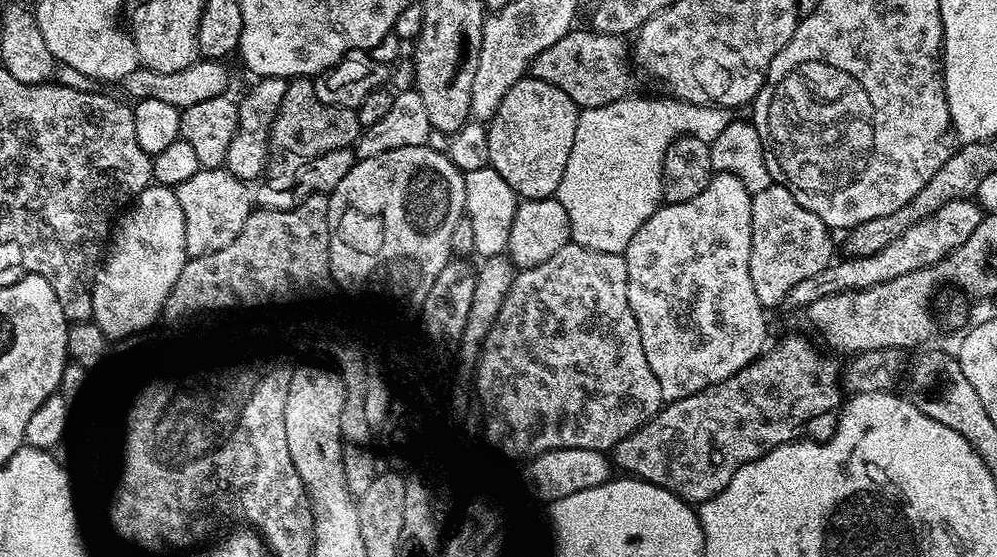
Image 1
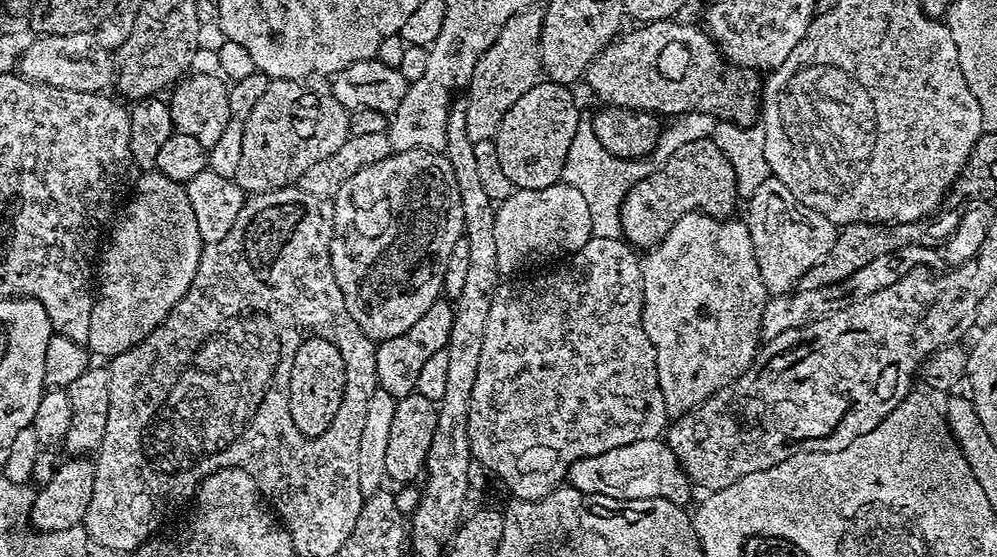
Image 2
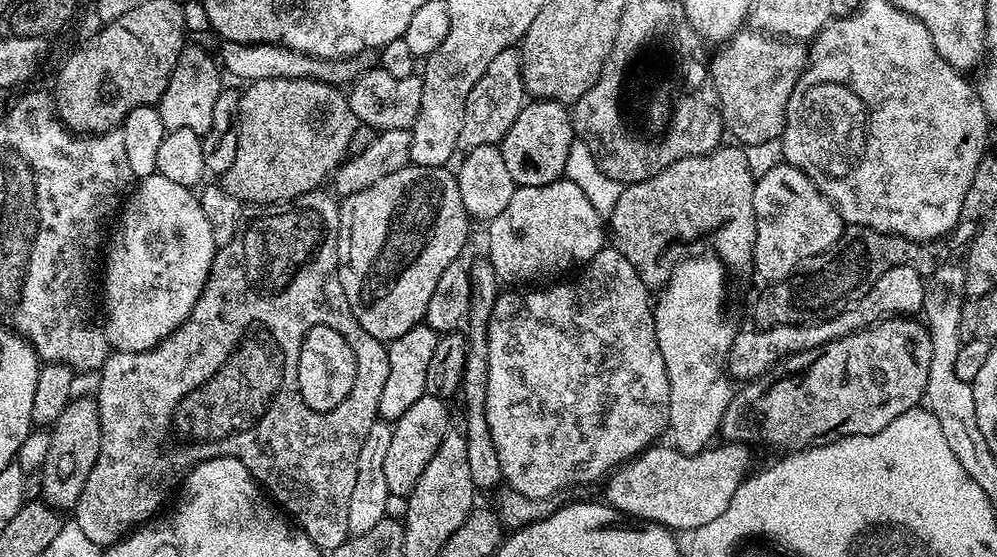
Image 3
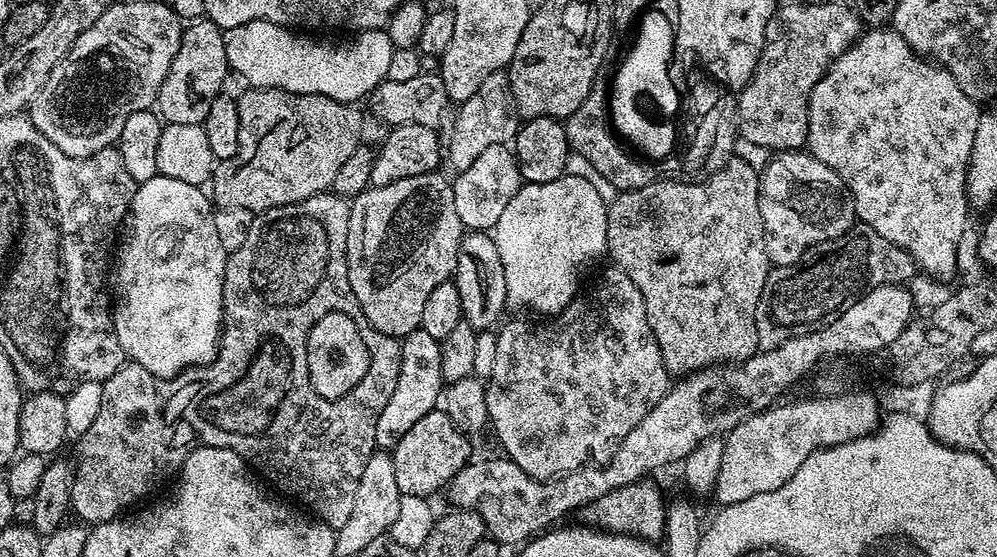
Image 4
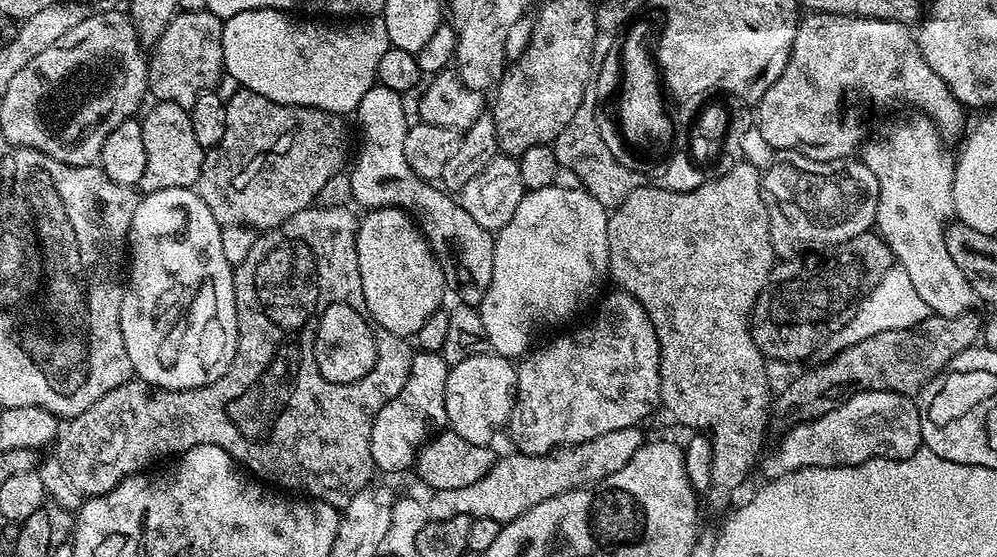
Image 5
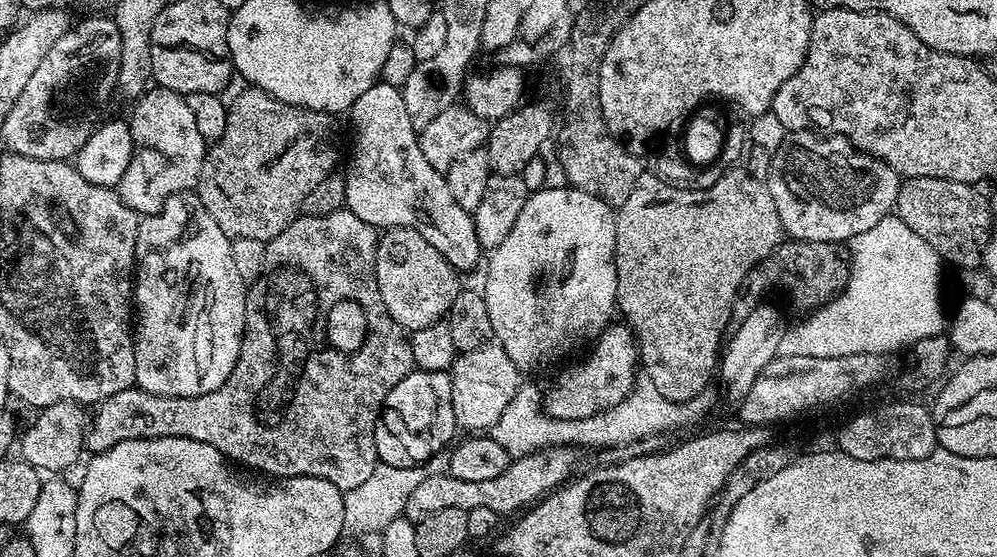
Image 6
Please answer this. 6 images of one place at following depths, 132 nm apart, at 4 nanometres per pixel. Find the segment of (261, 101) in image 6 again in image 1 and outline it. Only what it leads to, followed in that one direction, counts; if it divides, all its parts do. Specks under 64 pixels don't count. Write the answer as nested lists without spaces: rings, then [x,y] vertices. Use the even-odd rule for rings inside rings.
[[[292,78],[288,80],[286,98],[282,98],[282,106],[272,124],[270,140],[282,151],[300,156],[296,158],[311,158],[335,148],[352,148],[359,140],[361,131],[360,117],[353,109],[340,108],[318,98],[315,83],[311,79]]]

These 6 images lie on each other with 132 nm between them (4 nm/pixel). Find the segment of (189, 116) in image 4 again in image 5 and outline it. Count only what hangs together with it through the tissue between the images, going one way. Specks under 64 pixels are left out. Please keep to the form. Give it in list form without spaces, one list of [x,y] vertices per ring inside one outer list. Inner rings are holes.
[[[199,10],[200,12],[184,12],[177,11],[170,23],[166,26],[166,30],[160,35],[160,39],[154,45],[154,51],[151,53],[150,63],[148,64],[148,87],[151,95],[156,95],[157,101],[169,100],[191,109],[192,103],[196,101],[196,96],[203,92],[215,89],[216,83],[219,82],[220,76],[225,75],[224,55],[222,54],[222,30],[224,29],[224,21],[220,17],[207,10]]]

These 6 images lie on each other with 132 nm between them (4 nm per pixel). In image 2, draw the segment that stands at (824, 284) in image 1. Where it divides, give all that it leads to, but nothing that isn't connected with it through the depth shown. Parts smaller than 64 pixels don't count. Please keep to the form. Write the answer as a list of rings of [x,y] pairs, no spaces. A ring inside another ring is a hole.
[[[912,244],[903,252],[882,254],[882,258],[874,258],[874,262],[862,266],[862,270],[858,270],[858,274],[850,274],[850,278],[829,288],[819,288],[818,290],[800,288],[782,296],[769,295],[762,314],[761,337],[765,341],[773,340],[778,338],[778,334],[786,334],[786,330],[794,330],[806,326],[810,322],[818,322],[838,310],[846,310],[846,306],[851,306],[862,298],[867,298],[869,294],[874,294],[878,290],[886,290],[886,286],[894,286],[894,282],[898,282],[898,278],[902,278],[912,268],[929,263],[927,260],[931,258],[932,252],[924,247],[920,244]]]

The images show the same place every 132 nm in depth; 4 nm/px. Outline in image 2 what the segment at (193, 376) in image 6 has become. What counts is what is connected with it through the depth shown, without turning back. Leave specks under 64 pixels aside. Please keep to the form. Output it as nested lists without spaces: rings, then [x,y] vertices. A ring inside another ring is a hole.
[[[155,170],[140,174],[132,201],[124,209],[119,209],[111,228],[112,237],[109,238],[108,245],[106,240],[98,256],[98,291],[92,301],[87,342],[87,347],[95,355],[97,352],[104,356],[103,358],[122,354],[155,331],[166,314],[170,314],[172,307],[182,298],[182,294],[188,292],[190,282],[194,282],[202,251],[198,221],[194,219],[194,210],[190,207],[187,187]]]

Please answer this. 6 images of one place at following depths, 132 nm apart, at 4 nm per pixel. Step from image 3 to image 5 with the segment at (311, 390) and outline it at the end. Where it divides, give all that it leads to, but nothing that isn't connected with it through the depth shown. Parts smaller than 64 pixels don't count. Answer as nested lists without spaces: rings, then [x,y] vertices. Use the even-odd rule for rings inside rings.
[[[331,304],[326,306],[326,310],[320,315],[312,349],[322,378],[326,378],[330,384],[357,384],[376,361],[376,333],[369,317],[361,309],[349,304]]]

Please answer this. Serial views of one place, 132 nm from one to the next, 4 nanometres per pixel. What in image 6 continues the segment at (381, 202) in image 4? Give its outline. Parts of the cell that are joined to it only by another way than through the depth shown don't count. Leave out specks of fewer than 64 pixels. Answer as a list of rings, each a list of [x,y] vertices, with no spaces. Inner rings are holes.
[[[412,228],[385,231],[376,242],[376,281],[382,302],[405,330],[425,328],[443,321],[462,291],[456,269]]]

